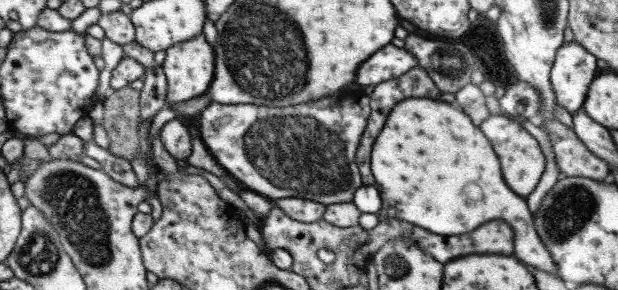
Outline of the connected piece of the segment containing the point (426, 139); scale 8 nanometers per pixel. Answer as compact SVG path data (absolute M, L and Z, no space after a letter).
M409 98L397 104L373 144L371 170L381 192L380 219L401 218L443 236L471 232L489 220L505 220L515 232L515 256L539 270L558 274L539 239L526 197L509 190L489 140L453 104L429 98Z

